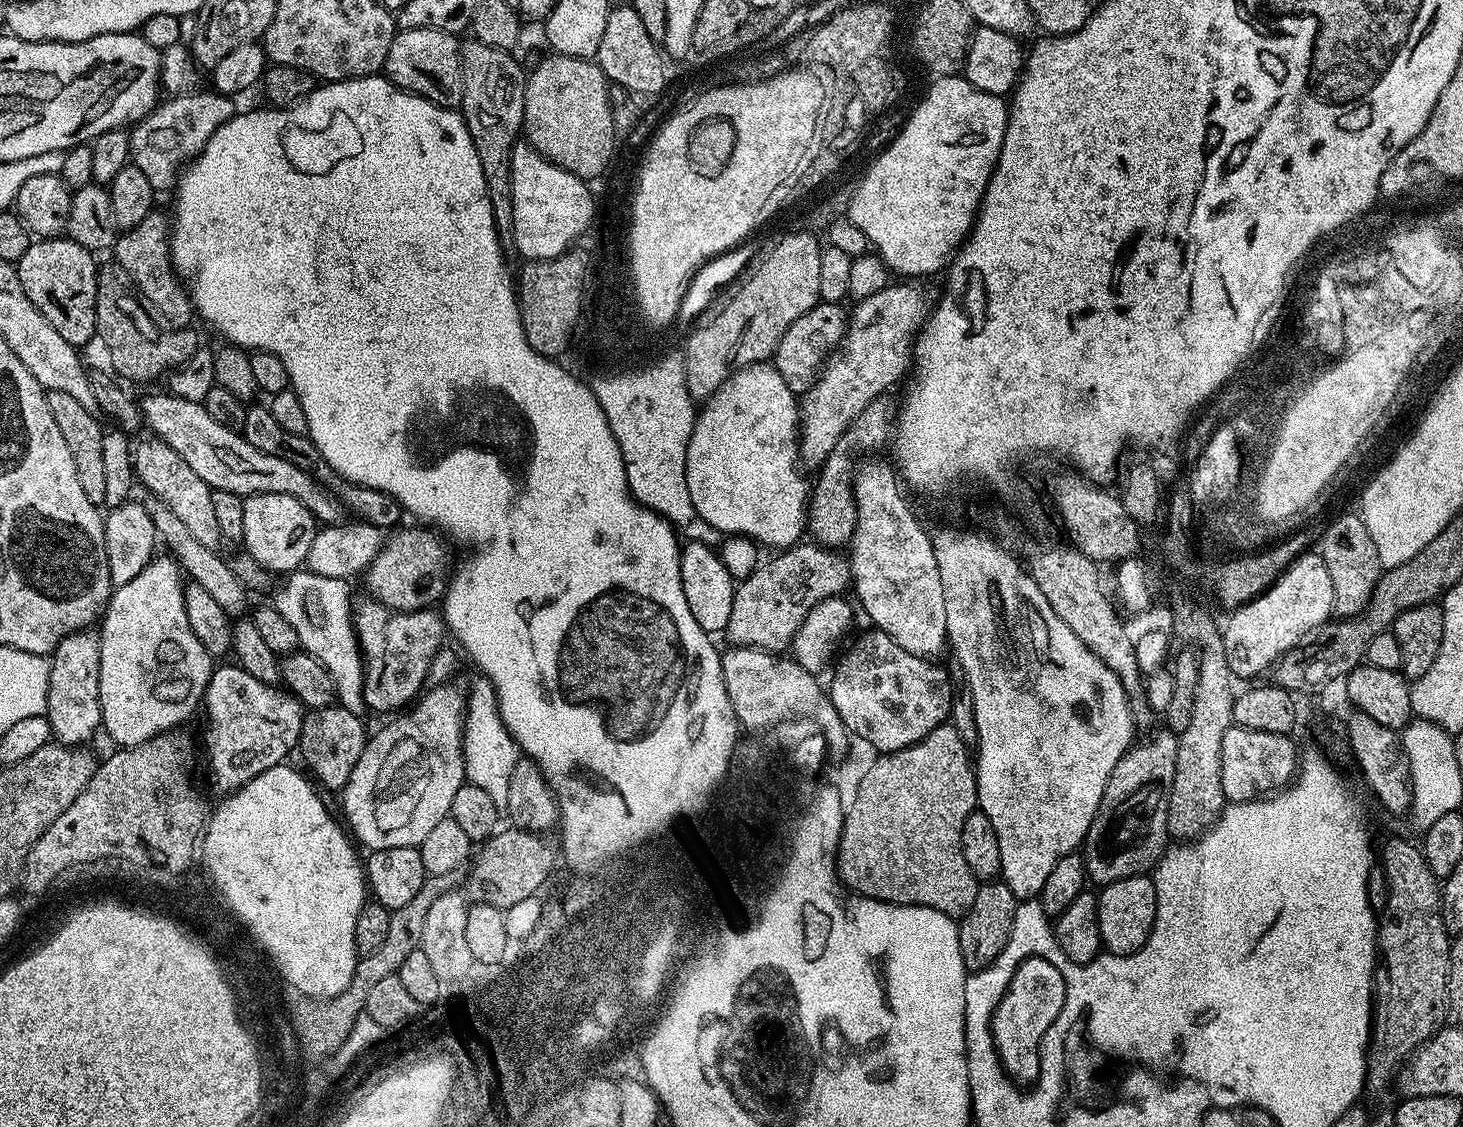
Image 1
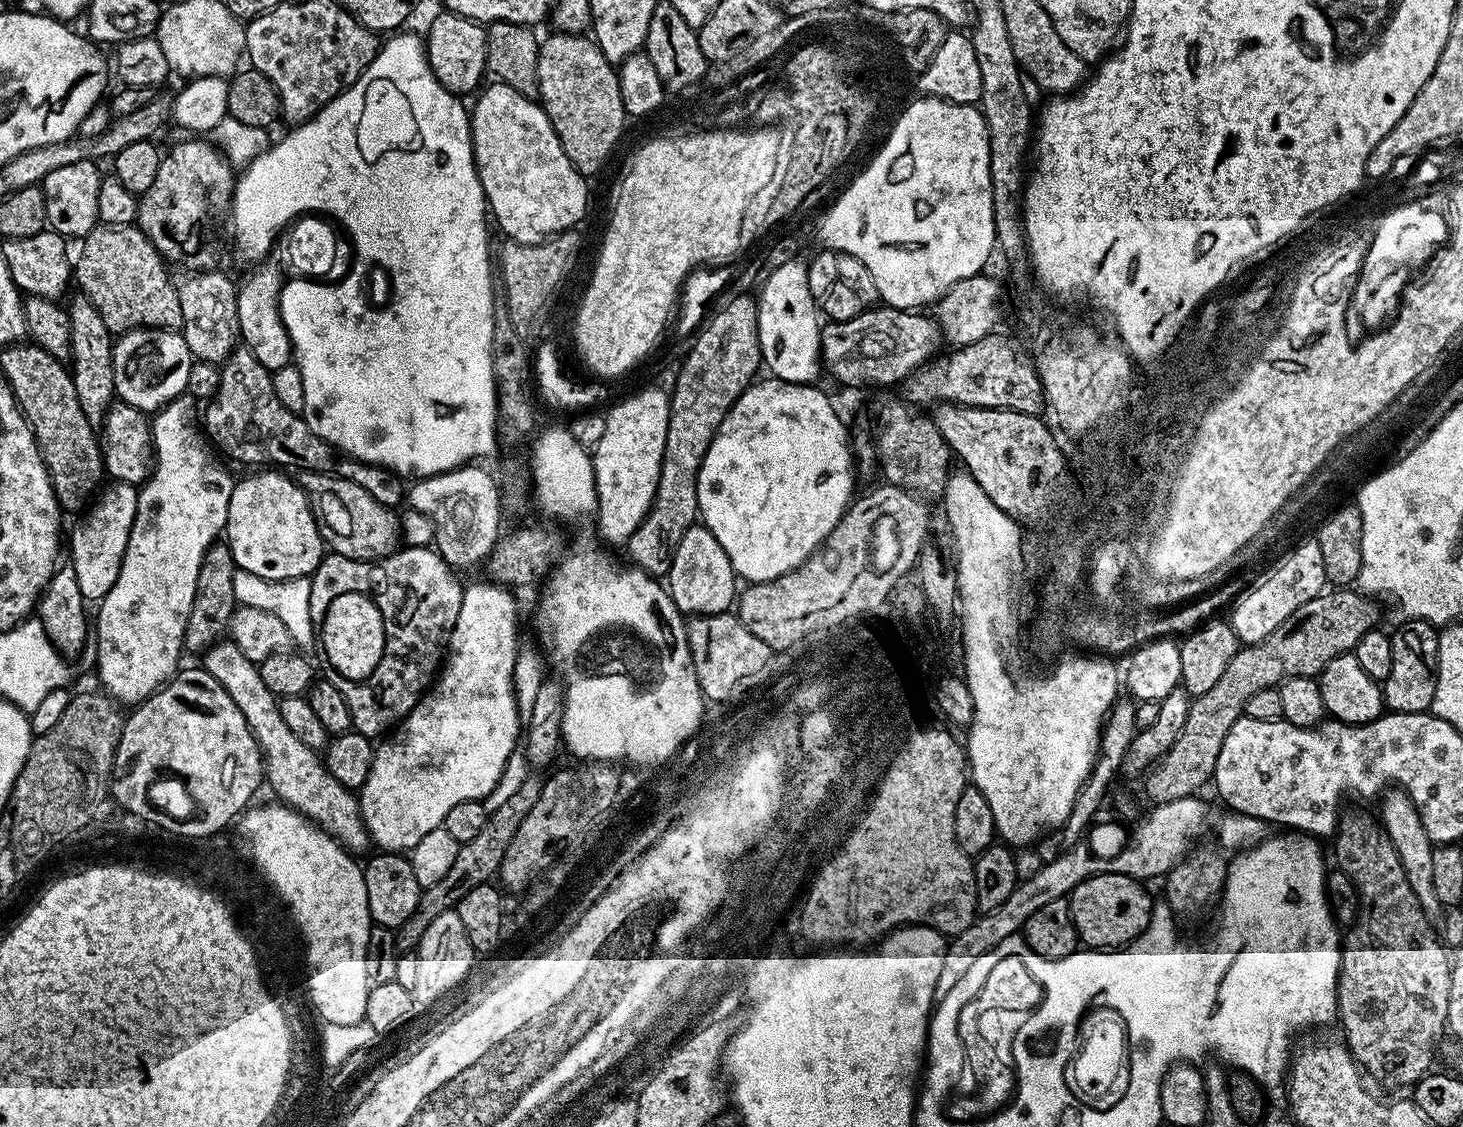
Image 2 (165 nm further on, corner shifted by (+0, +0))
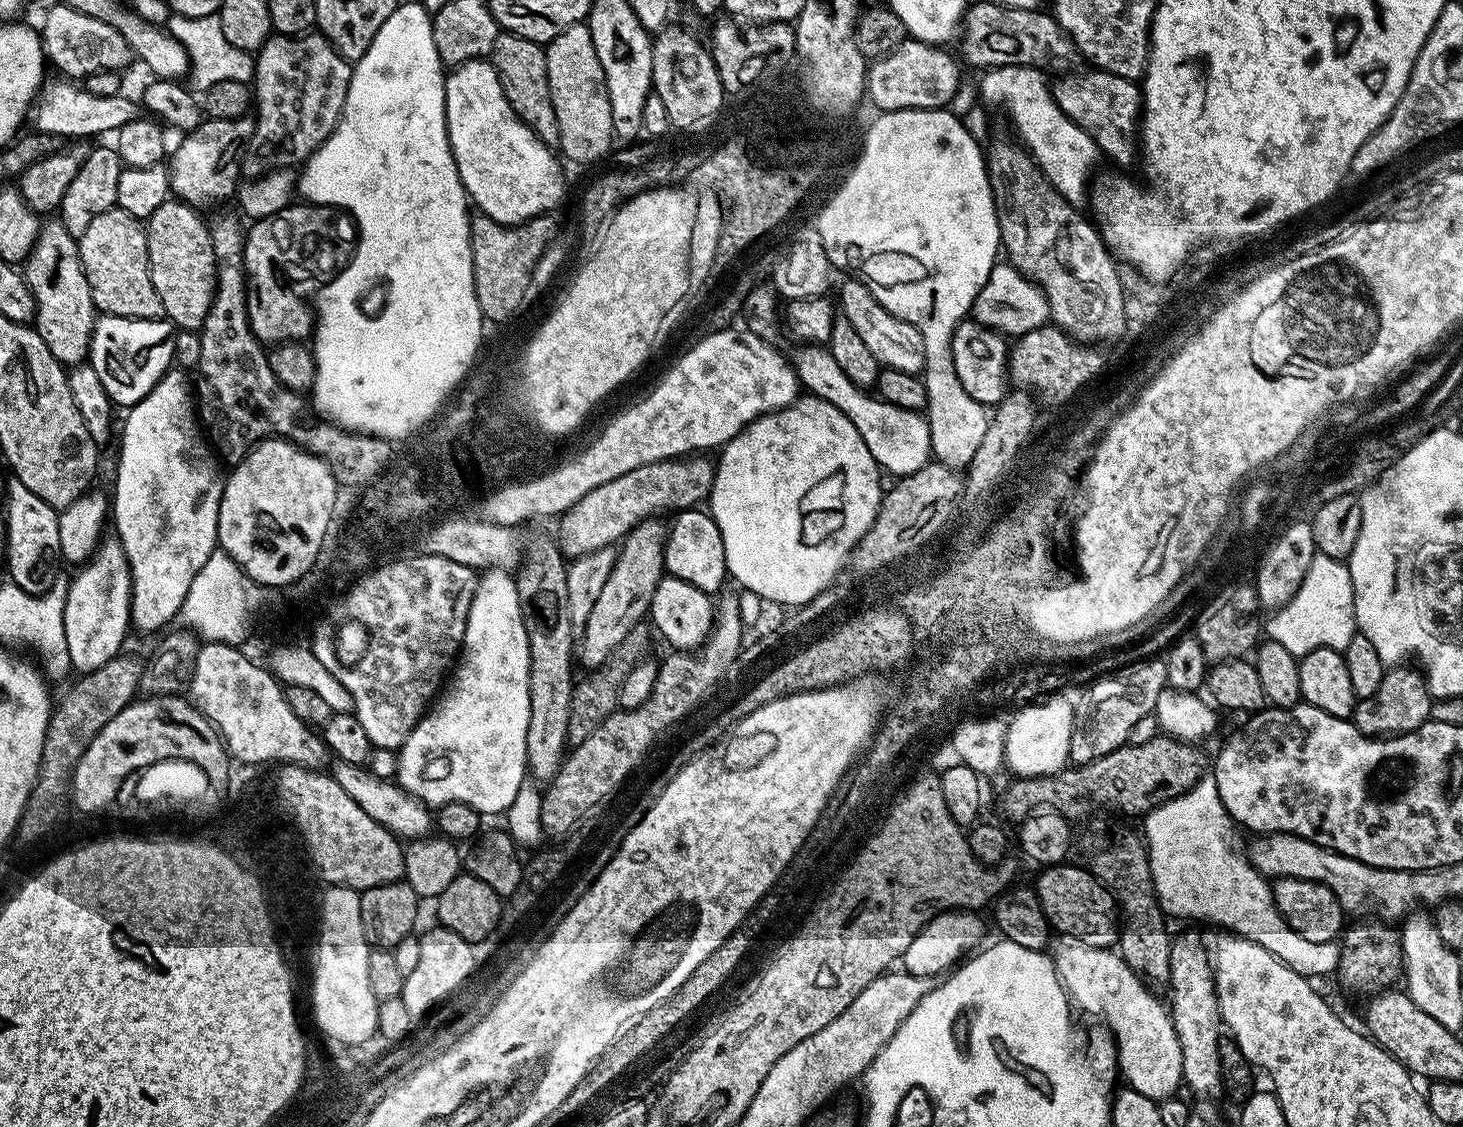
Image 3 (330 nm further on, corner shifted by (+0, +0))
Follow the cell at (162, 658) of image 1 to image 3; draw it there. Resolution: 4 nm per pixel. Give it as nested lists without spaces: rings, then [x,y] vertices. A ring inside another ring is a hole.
[[[184,370],[165,372],[146,398],[127,409],[124,433],[120,436],[120,461],[116,464],[116,493],[110,496],[110,520],[116,523],[114,532],[124,547],[132,575],[130,624],[144,632],[167,629],[167,624],[179,617],[194,574],[206,566],[206,558],[218,548],[218,510],[226,476],[223,471],[220,473],[221,461],[202,431],[188,376]]]

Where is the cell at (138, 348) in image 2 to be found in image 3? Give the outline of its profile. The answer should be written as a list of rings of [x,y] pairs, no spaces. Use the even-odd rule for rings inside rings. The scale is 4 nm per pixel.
[[[101,315],[92,331],[92,344],[88,348],[90,363],[94,374],[102,382],[106,394],[112,399],[113,405],[131,406],[137,404],[162,379],[165,372],[174,364],[174,328],[167,319],[153,318],[142,320],[134,316]]]

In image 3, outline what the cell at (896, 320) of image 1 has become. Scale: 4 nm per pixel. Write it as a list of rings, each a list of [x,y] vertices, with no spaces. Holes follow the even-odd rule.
[[[998,262],[990,270],[982,290],[978,290],[974,298],[970,316],[976,323],[1000,333],[1005,338],[1025,336],[1030,330],[1045,327],[1050,320],[1048,303],[1042,289],[1007,262]]]

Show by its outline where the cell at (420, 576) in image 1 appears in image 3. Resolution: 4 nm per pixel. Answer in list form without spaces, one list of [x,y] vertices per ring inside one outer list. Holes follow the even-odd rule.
[[[696,458],[650,462],[649,465],[638,466],[637,469],[590,490],[559,517],[560,551],[568,558],[591,556],[598,550],[613,547],[617,542],[623,541],[635,524],[641,524],[643,520],[657,514],[664,514],[660,512],[692,510],[703,505],[712,494],[716,466],[711,459],[692,459]]]

